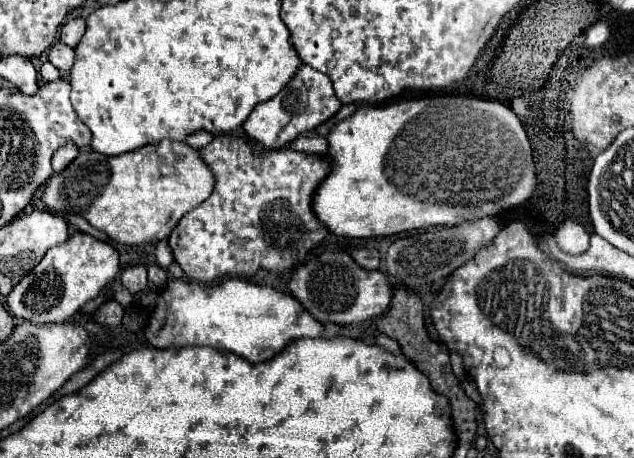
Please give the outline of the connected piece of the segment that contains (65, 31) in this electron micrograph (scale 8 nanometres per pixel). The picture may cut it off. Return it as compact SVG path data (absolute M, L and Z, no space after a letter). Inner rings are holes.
M82 17L72 19L72 21L68 21L68 23L64 23L64 25L60 27L60 41L66 43L68 47L76 47L76 43L78 43L80 37L84 35L84 31L86 31L84 19L82 19Z

